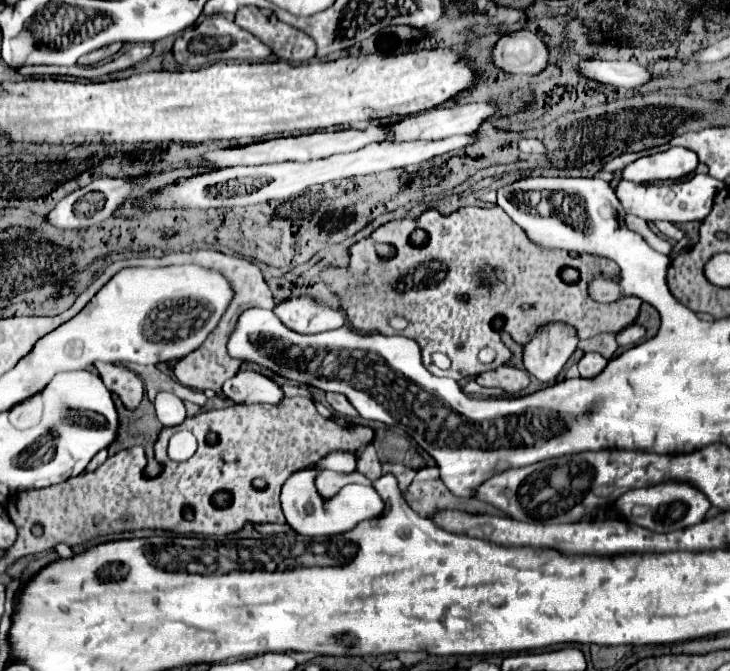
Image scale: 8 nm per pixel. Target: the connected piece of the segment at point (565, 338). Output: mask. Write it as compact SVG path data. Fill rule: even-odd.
M562 323L542 327L524 347L524 367L542 383L554 383L568 357L576 351L576 331Z

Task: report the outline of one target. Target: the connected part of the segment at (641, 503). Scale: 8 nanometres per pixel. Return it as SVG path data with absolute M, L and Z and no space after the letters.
M666 479L658 485L632 489L628 493L624 493L622 497L618 497L616 505L628 523L636 523L640 527L646 527L646 529L658 531L658 533L668 533L668 531L696 525L704 519L706 511L712 507L708 497L700 489L696 489L694 485L680 481L680 479L670 479L670 481Z

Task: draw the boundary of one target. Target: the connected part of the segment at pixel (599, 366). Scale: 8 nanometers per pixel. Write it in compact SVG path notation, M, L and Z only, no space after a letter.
M586 353L578 361L580 377L596 377L596 375L600 375L604 371L606 365L608 365L608 359L604 359L600 353Z

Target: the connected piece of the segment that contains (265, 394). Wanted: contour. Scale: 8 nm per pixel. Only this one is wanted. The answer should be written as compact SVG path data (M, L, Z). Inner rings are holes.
M238 371L228 383L224 383L222 393L234 403L280 403L280 387L254 371Z

